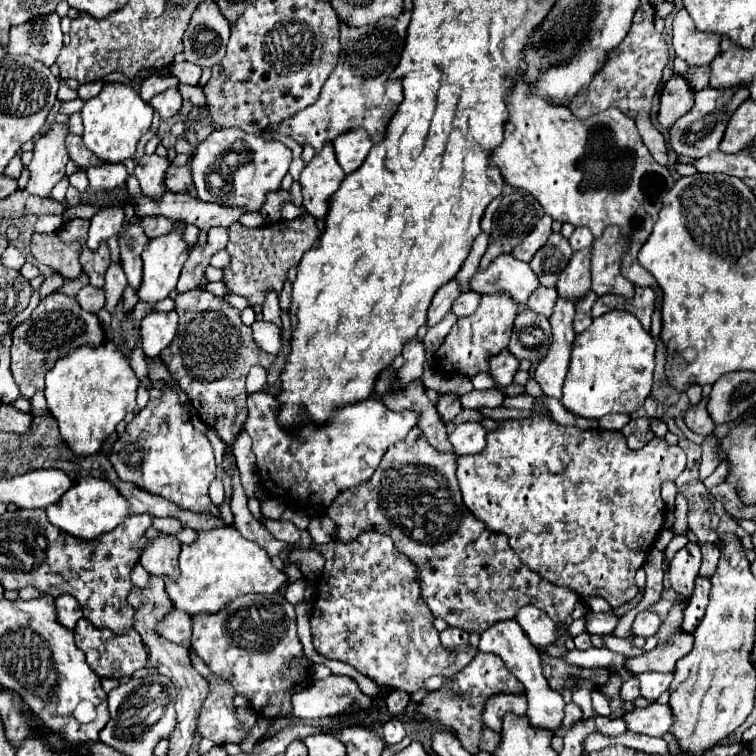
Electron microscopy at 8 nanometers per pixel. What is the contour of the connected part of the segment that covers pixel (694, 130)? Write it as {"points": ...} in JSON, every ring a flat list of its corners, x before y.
{"points":[[703,88,695,94,695,106,679,118,671,130,669,130,669,144,677,154,691,156,691,158,701,158,709,152,715,152,723,140,723,132,727,128,727,122,731,114,737,110,739,104,743,104,749,98,747,88,731,88,731,90,715,90,715,88]]}

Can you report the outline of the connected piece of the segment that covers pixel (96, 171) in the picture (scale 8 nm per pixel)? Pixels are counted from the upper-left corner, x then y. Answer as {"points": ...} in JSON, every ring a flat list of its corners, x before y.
{"points":[[103,164,99,168,87,168,85,172,91,194,103,190,113,190,113,188,125,184,125,180,129,176,125,164]]}

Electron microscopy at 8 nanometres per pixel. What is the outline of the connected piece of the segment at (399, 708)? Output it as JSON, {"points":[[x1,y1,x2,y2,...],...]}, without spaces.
{"points":[[393,690,387,694,385,702,387,702,387,708,391,714,401,714,409,704,409,694,401,692,401,690]]}

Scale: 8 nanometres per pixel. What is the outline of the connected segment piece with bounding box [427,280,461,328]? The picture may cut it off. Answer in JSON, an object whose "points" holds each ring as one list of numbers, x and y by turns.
{"points":[[455,280,447,282,443,288,437,290,437,294,433,298,433,304,429,308,429,314,427,314,427,326,429,328,435,326,435,324,439,324,445,318,445,314,451,310,451,306,453,306,453,302,455,302,455,298,459,294,461,292,459,292,459,286,457,286]]}

